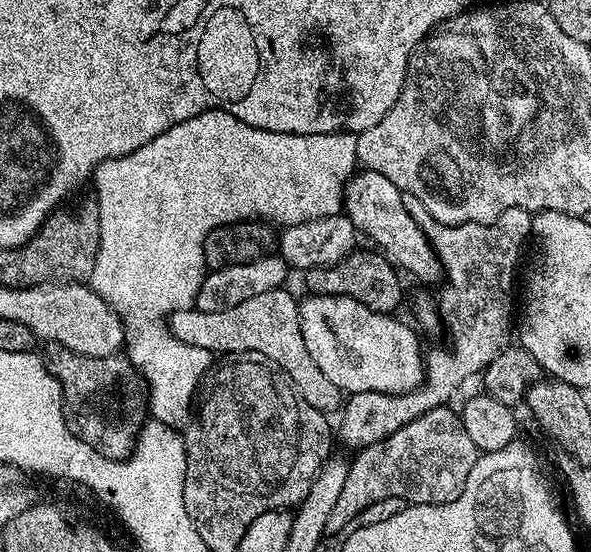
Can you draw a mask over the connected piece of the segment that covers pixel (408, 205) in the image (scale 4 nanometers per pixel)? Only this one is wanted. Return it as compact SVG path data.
M402 194L404 198L404 210L416 218L416 222L424 230L424 234L430 240L438 261L442 264L444 273L444 285L446 289L442 297L436 300L436 308L440 313L441 323L446 323L450 331L450 340L454 343L454 352L450 348L434 348L425 353L426 376L422 379L421 388L405 392L404 394L388 394L387 392L356 392L345 401L341 409L342 421L336 424L336 436L343 440L353 450L361 450L388 438L388 434L396 434L400 426L408 426L412 418L420 418L420 414L428 414L428 410L447 407L450 399L458 392L458 387L465 382L469 376L476 377L488 367L489 363L501 351L512 344L510 338L510 319L515 319L516 304L514 308L514 271L518 268L518 255L522 247L527 247L531 239L530 226L532 213L523 208L504 210L500 218L496 218L491 224L442 224L428 210L424 210L424 202L416 198L416 194Z

